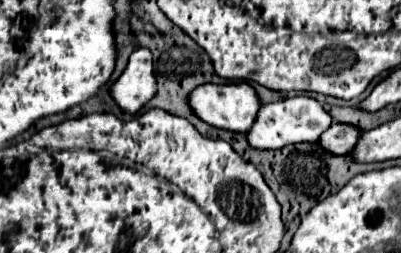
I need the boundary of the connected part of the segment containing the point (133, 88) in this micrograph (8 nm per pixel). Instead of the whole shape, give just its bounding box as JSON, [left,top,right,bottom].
[112,46,156,112]

